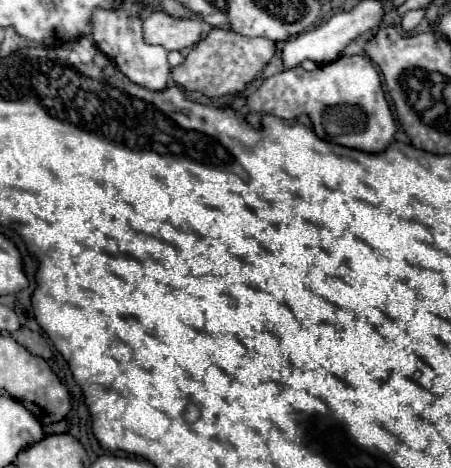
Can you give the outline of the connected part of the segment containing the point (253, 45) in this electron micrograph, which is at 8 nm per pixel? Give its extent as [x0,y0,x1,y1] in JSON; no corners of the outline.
[172,28,276,98]

